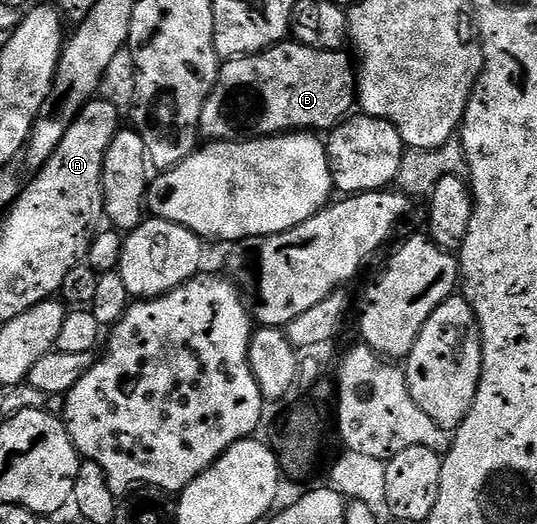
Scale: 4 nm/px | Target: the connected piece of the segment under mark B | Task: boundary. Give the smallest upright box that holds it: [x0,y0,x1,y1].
[199,41,358,141]

